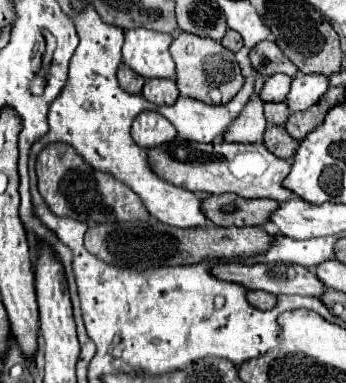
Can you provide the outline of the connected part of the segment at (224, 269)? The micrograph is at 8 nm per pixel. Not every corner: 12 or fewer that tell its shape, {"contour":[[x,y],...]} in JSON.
{"contour":[[216,264],[248,290],[318,296],[320,278],[298,264]]}

